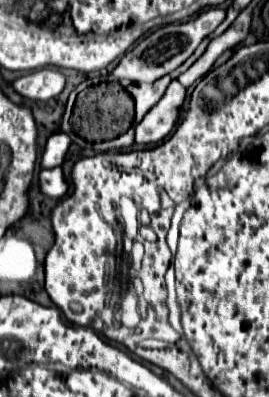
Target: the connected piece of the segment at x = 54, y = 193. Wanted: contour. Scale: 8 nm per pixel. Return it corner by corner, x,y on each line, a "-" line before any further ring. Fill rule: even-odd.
60,166
40,172
40,190
50,198
62,198
68,192
68,182

